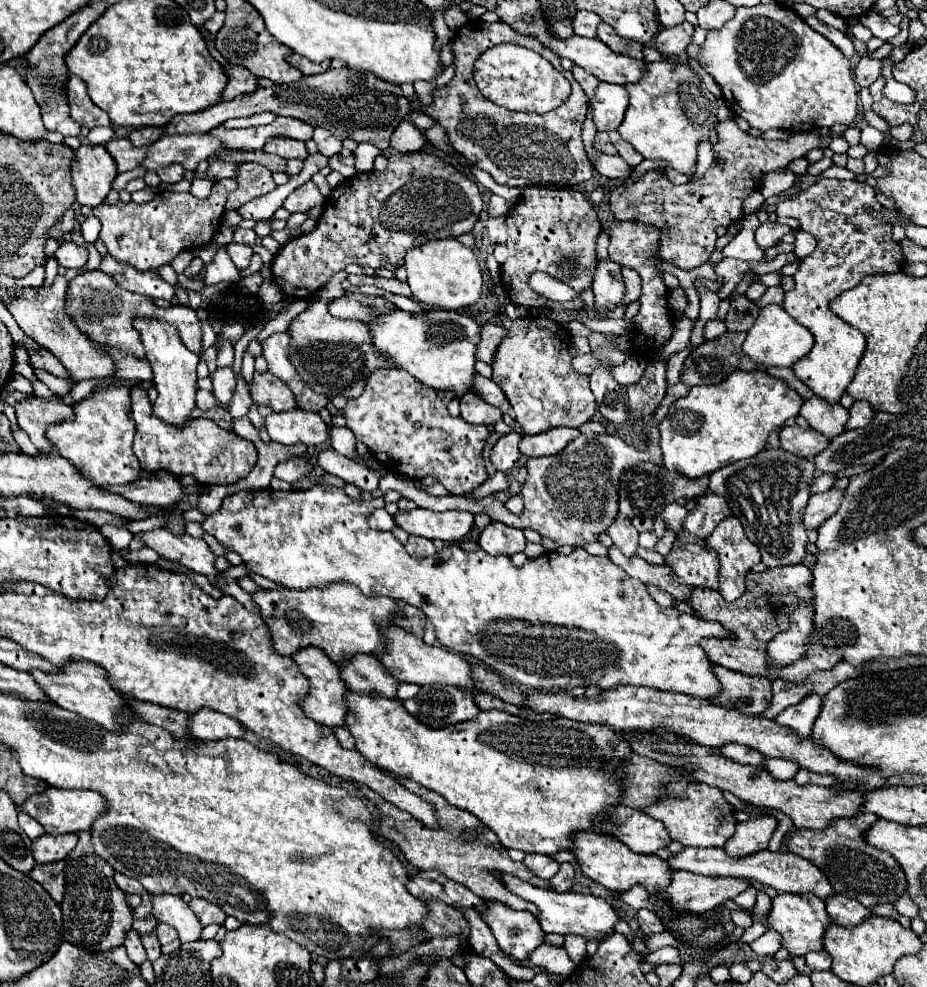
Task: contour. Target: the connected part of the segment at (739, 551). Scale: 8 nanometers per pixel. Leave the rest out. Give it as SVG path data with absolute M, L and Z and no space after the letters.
M730 516L724 522L720 522L714 528L714 532L706 538L704 546L708 546L708 550L714 550L720 558L718 592L728 602L740 598L746 588L746 572L760 562L760 552L744 534L740 520L736 516Z

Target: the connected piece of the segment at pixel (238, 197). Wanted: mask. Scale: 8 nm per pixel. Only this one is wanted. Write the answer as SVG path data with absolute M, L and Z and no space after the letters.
M254 162L240 164L236 182L238 182L238 188L228 196L228 202L226 202L228 210L238 210L242 204L276 188L272 180L272 172Z

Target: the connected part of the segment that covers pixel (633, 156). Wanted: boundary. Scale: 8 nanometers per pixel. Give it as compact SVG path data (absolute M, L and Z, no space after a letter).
M612 130L612 132L608 132L610 134L610 140L612 140L612 144L614 144L614 148L618 150L618 154L622 156L622 160L626 160L630 166L638 166L644 158L632 148L632 144L628 144L616 130Z

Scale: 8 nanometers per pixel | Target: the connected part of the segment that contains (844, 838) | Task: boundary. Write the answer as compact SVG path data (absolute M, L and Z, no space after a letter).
M860 814L858 818L840 818L826 826L824 830L804 830L794 828L786 840L792 854L810 860L832 884L834 892L858 900L866 908L876 904L894 904L902 894L906 894L906 876L900 864L890 858L888 852L876 850L866 842L866 830L878 820L874 814Z

